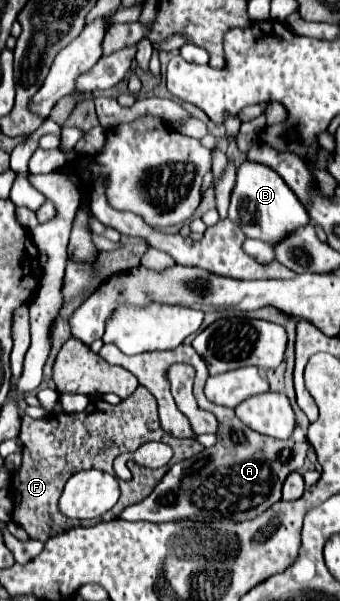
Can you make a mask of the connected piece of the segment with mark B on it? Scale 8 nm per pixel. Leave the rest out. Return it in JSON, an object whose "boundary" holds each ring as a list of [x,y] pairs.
{"boundary":[[[248,159],[238,167],[236,173],[236,185],[230,195],[230,221],[236,223],[246,237],[262,239],[270,245],[276,245],[278,239],[310,223],[306,209],[298,199],[294,199],[294,193],[288,189],[282,177],[268,165],[260,165]]]}

